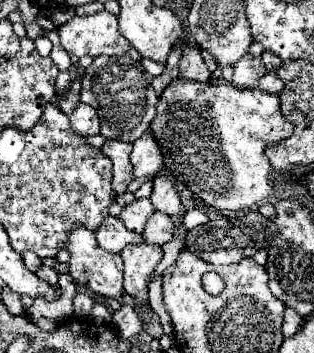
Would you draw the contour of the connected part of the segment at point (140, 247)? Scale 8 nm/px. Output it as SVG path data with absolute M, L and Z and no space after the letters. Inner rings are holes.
M128 244L120 256L124 260L124 290L136 302L148 302L148 278L162 260L160 244Z

